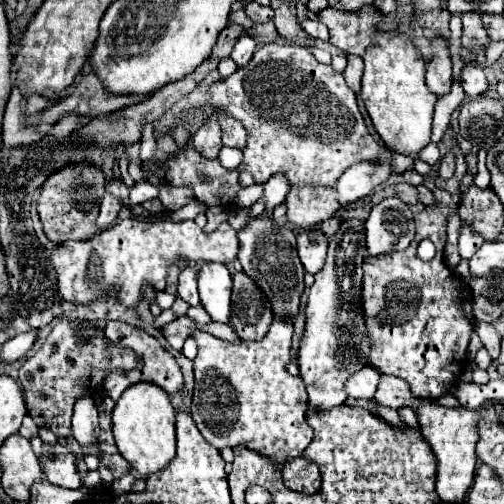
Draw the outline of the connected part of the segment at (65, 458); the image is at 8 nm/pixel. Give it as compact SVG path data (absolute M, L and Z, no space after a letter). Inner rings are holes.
M44 443L40 465L44 471L44 479L66 489L78 489L82 485L80 475L76 471L76 457L64 445L48 445Z

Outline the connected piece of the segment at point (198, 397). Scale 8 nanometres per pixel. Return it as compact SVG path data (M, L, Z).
M276 317L262 341L242 341L240 345L200 331L192 337L198 341L192 419L204 439L216 449L246 445L250 451L272 459L276 469L282 471L312 441L312 427L306 423L306 387L300 377L286 371L290 363L292 321Z

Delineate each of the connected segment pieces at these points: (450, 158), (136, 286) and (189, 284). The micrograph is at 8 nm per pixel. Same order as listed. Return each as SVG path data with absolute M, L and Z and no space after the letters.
M453 151L446 154L441 160L438 167L438 175L442 179L450 179L456 168L456 156Z
M124 219L108 231L86 239L66 241L52 251L52 263L58 271L58 287L64 301L92 303L106 289L118 289L118 301L126 307L136 307L140 301L140 287L152 285L159 291L166 290L166 271L180 257L190 261L220 261L230 263L238 255L236 229L224 221L214 233L206 235L194 221L154 221L142 223L138 219Z
M184 267L178 279L178 297L182 297L184 301L188 301L190 305L200 305L200 297L198 297L198 289L196 289L196 279L198 273L190 267Z

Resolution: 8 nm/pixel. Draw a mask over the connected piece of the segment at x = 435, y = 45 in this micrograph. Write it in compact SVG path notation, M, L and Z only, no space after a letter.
M440 37L432 39L432 59L428 63L426 85L436 95L450 93L452 61L450 61L450 51L448 51L448 41L444 41Z

